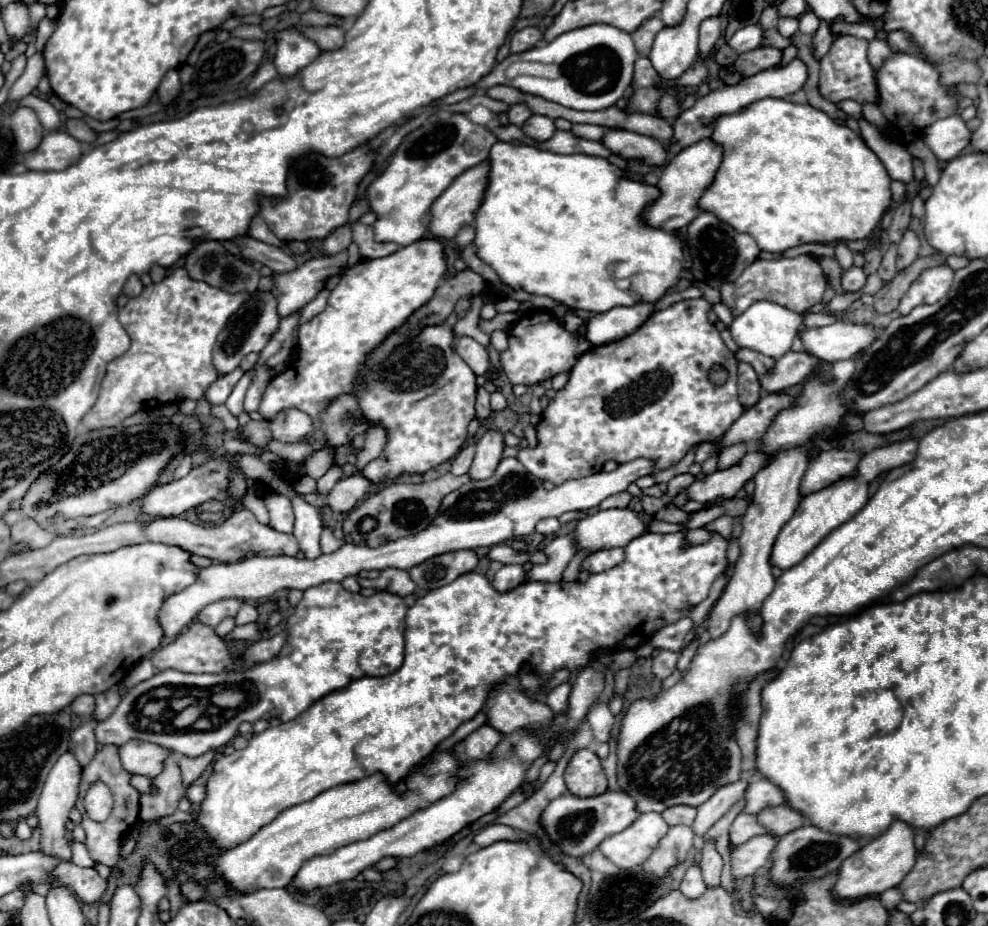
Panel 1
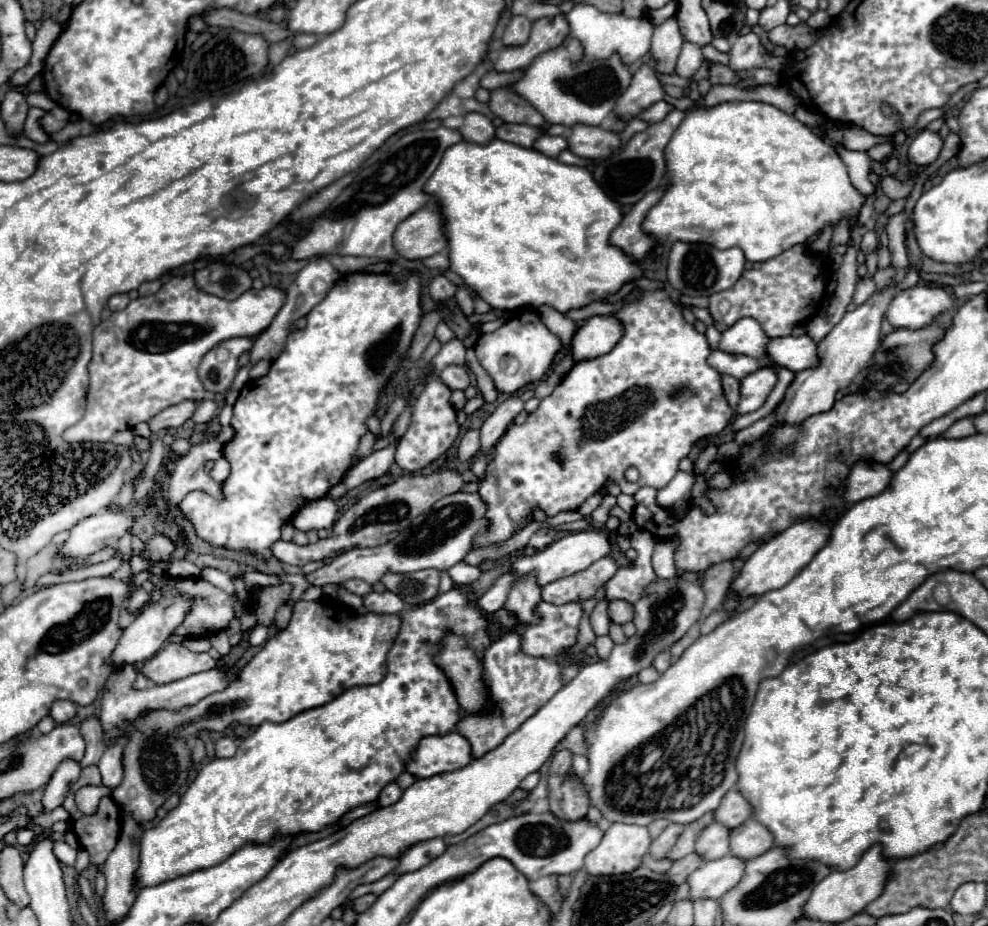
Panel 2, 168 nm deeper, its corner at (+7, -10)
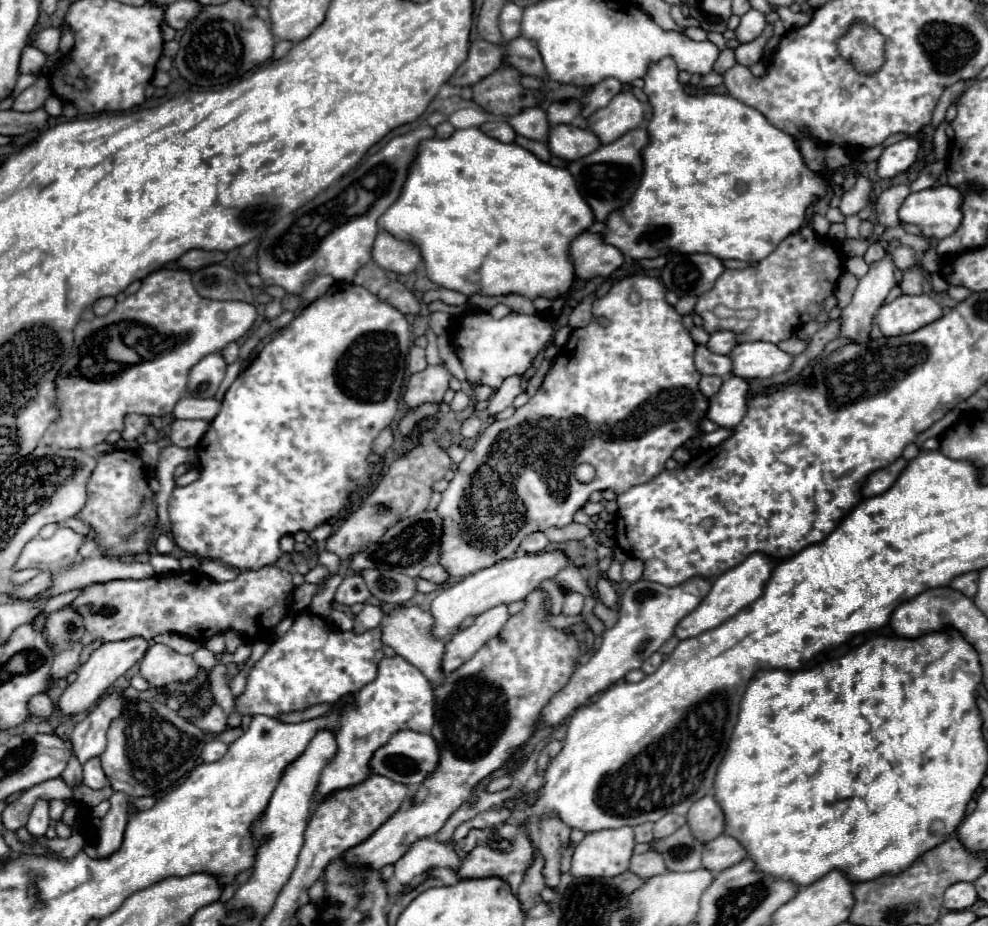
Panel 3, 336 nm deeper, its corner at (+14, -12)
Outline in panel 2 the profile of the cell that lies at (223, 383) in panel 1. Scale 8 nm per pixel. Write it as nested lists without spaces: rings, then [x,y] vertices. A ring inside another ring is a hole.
[[[185,400],[181,404],[169,406],[163,412],[159,412],[157,416],[153,416],[149,420],[149,426],[153,432],[159,432],[163,428],[179,428],[181,424],[185,424],[189,418],[193,418],[195,408],[197,408],[197,400]]]

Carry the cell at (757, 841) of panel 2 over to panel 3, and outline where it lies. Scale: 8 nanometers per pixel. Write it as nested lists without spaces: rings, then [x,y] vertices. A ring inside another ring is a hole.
[[[722,834],[714,838],[714,842],[706,844],[706,850],[702,852],[702,868],[716,874],[738,864],[744,858],[746,858],[746,850],[734,838]]]

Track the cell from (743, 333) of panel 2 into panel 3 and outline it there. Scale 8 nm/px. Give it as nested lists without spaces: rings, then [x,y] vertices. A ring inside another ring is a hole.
[[[714,332],[710,334],[710,340],[706,348],[714,354],[728,354],[736,346],[736,336],[732,332]]]

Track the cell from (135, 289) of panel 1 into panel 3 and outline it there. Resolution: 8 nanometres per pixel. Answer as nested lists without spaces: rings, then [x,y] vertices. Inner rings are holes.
[[[100,298],[98,302],[92,304],[92,310],[94,310],[96,316],[104,316],[104,314],[108,314],[114,308],[114,304],[116,304],[114,298]]]

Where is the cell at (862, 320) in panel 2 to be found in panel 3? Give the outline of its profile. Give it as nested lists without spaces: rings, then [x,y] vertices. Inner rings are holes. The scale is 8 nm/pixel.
[[[886,248],[886,256],[870,264],[868,274],[858,280],[852,302],[842,310],[842,336],[852,338],[854,342],[860,336],[868,336],[874,314],[894,286],[892,248]]]

